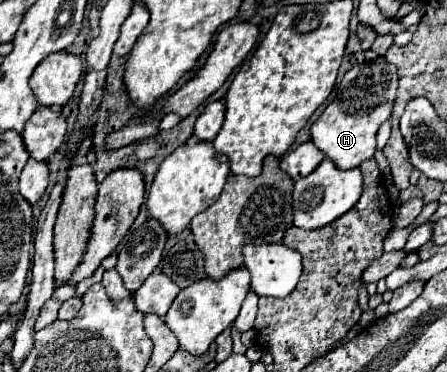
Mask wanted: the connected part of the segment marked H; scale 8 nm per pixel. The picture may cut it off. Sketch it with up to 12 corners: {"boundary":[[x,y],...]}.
{"boundary":[[354,65],[312,125],[312,143],[340,169],[376,151],[398,71]]}

